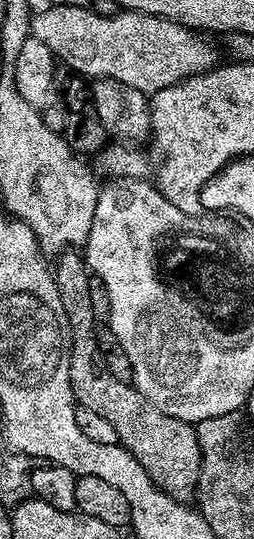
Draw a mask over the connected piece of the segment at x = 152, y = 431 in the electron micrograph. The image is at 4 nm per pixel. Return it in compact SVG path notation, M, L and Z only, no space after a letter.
M69 249L58 259L61 260L57 267L55 263L55 278L71 329L71 389L77 406L100 413L111 424L118 443L126 447L143 469L147 469L147 475L159 489L182 501L192 500L201 476L201 450L196 426L163 413L147 397L143 397L132 382L119 381L119 377L113 376L111 369L107 369L107 361L103 361L103 353L99 353L99 320L91 309L91 272L84 254L80 250Z

